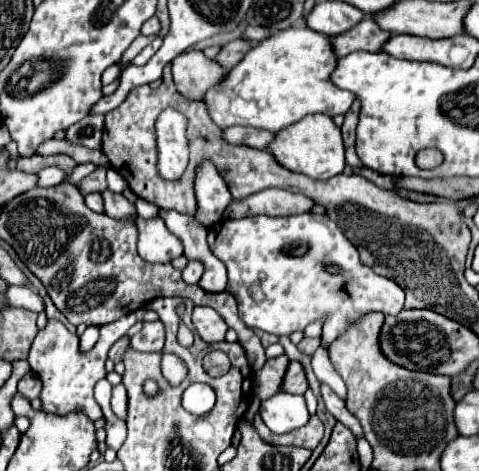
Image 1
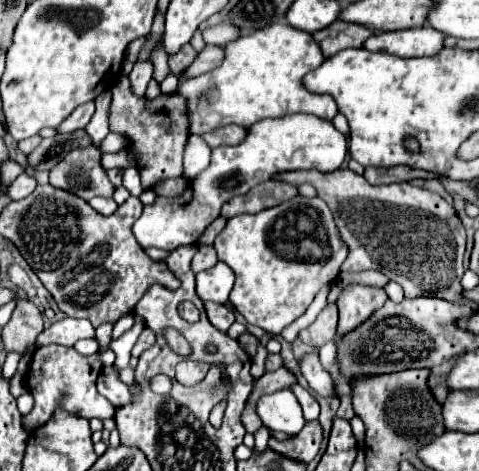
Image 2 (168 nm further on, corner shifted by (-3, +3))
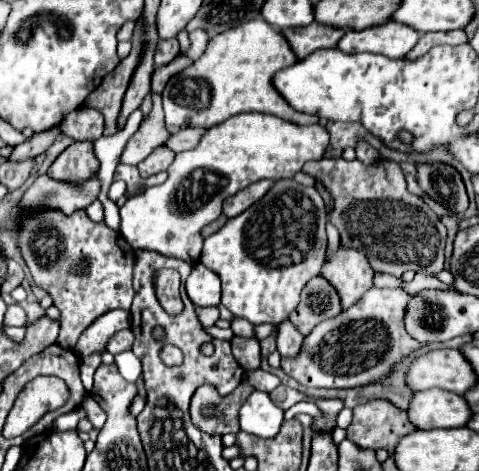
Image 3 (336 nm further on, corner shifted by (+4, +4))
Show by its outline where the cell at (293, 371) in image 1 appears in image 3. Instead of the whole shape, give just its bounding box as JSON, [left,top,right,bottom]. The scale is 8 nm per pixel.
[190,380,252,434]

